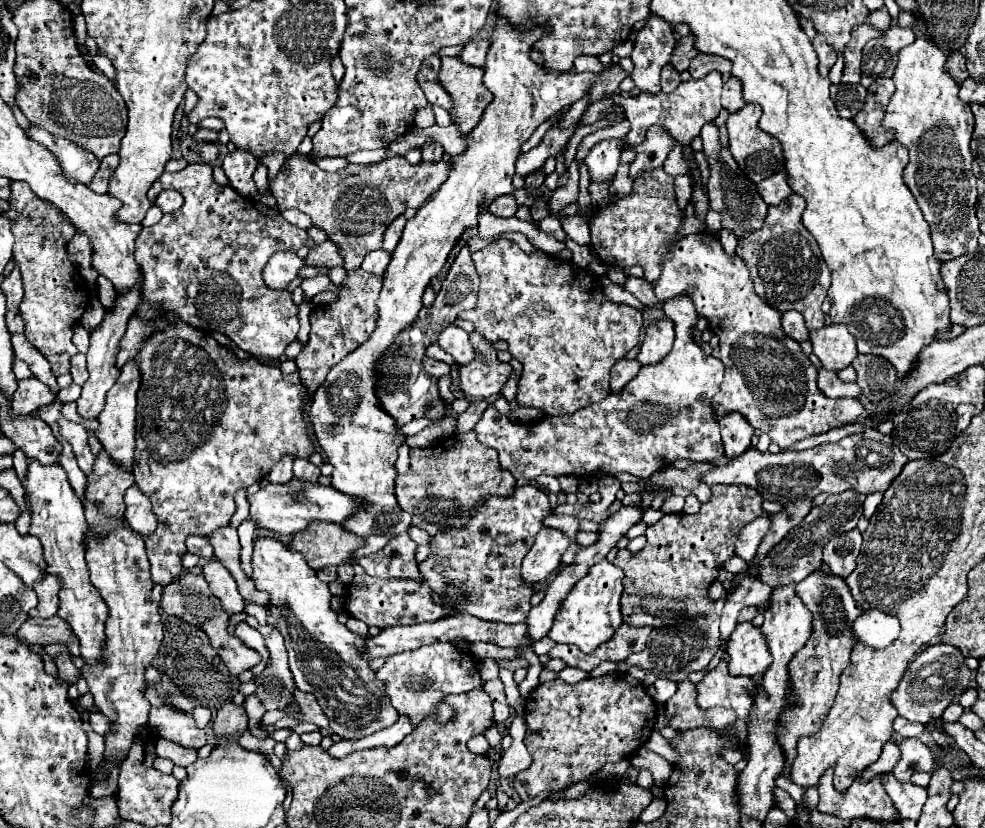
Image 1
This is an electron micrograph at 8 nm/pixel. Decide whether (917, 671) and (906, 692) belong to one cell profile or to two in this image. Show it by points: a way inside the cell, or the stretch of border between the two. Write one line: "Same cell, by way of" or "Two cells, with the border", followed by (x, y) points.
Same cell, by way of (917, 684)

